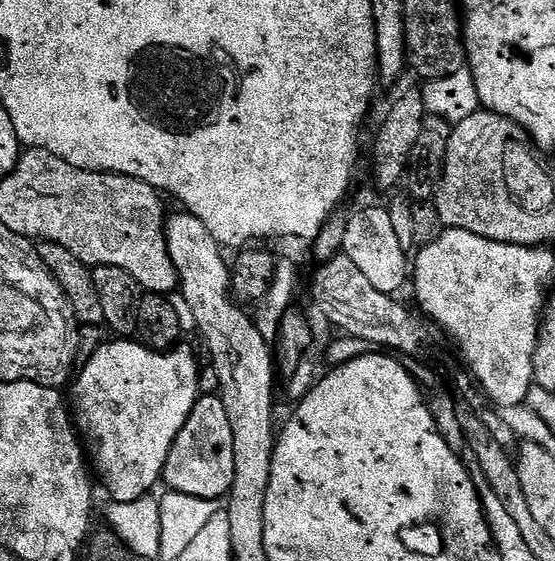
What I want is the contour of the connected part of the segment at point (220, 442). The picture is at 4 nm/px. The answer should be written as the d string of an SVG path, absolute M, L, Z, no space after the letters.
M201 394L194 409L182 425L164 466L163 482L171 490L190 497L223 500L231 492L234 481L234 433L230 433L230 417L226 417L219 394Z

